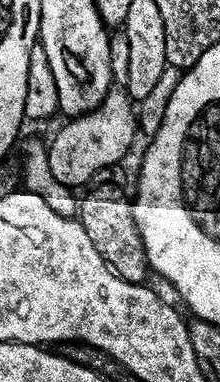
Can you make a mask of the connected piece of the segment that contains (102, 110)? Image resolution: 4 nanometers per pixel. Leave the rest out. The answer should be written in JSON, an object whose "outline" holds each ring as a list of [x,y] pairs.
{"outline":[[[120,86],[109,88],[106,98],[86,115],[73,117],[48,142],[50,172],[71,188],[88,183],[100,170],[118,163],[138,137],[138,118],[127,91]]]}

